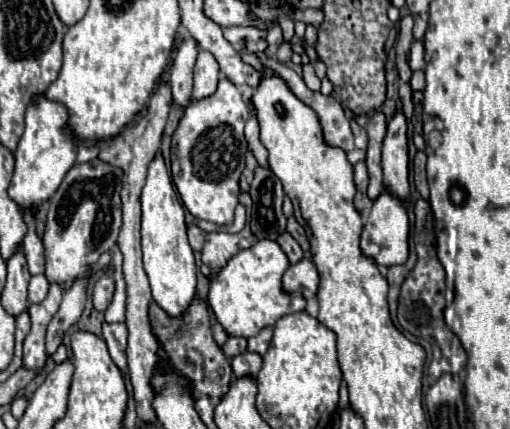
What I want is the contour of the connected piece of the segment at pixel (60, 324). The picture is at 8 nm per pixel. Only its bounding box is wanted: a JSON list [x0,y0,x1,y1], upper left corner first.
[47,278,89,354]

